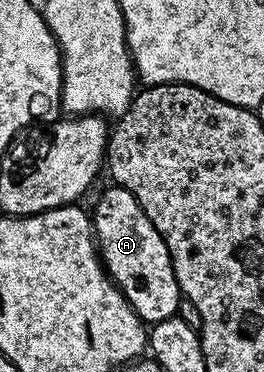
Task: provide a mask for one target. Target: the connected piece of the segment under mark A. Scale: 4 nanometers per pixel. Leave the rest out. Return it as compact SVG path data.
M108 186L97 198L96 209L91 209L90 219L104 271L145 325L151 326L177 315L182 293L174 274L170 250L166 250L162 234L158 234L150 218L146 218L134 194L119 186Z

